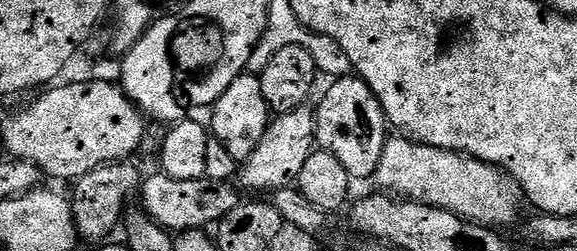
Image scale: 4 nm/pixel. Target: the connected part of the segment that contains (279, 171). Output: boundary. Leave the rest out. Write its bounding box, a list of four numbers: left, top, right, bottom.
[239,107,316,191]

